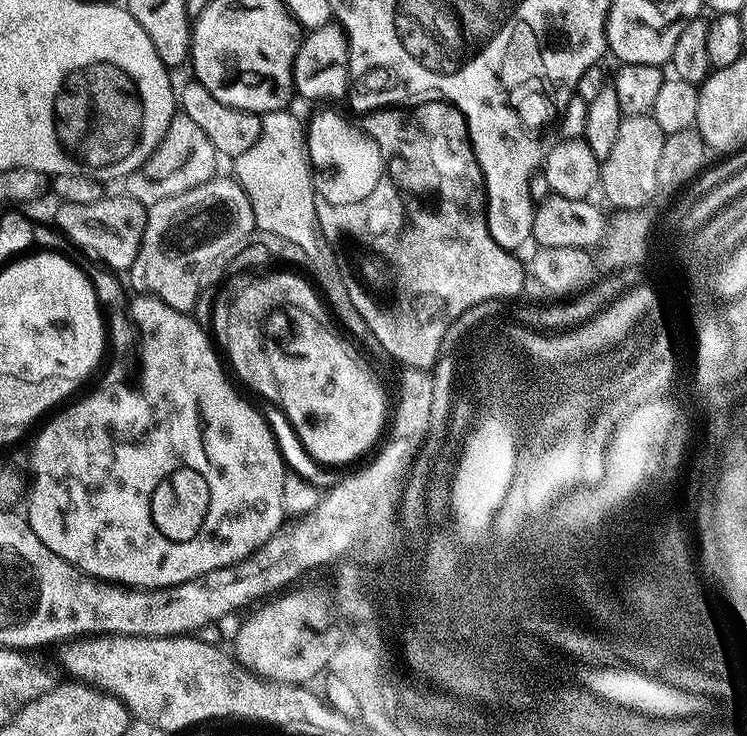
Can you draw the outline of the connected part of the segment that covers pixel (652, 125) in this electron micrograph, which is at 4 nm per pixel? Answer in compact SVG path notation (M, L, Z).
M652 115L624 116L621 125L618 126L618 136L614 141L613 149L602 162L600 169L599 191L604 191L604 196L613 204L616 210L643 209L650 203L652 196L657 195L656 183L658 182L658 158L662 155L665 133L658 126L658 122Z

